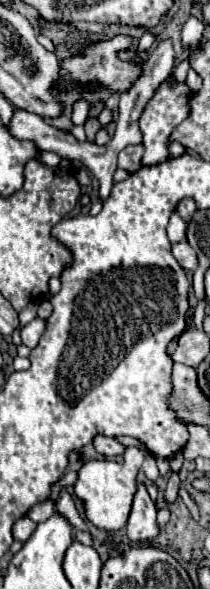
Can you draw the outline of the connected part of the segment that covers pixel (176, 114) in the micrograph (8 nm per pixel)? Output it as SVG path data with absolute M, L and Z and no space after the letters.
M161 84L157 88L139 120L145 144L145 154L141 160L143 166L161 164L169 158L167 138L173 128L187 118L189 98L191 90L185 84L177 84L175 88L167 88L165 84Z

